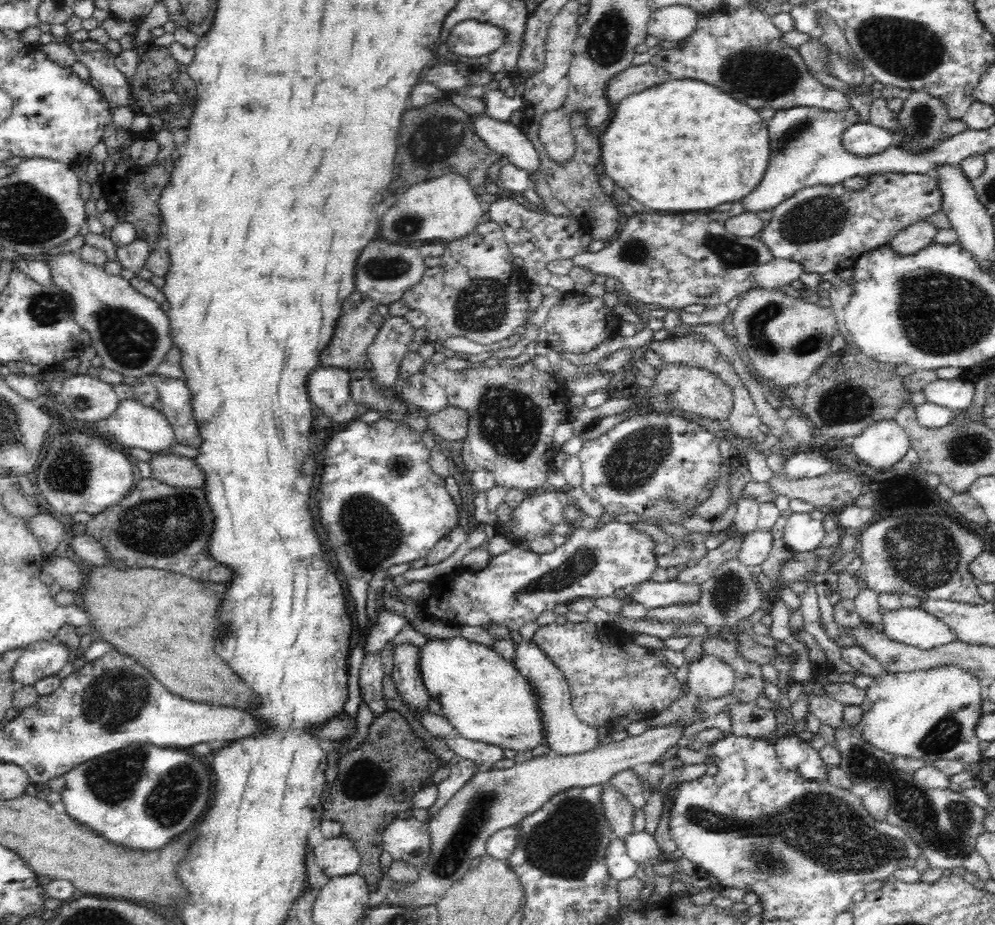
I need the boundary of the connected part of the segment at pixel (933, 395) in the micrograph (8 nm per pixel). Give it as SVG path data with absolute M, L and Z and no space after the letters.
M938 378L932 384L928 384L922 392L926 396L926 402L930 404L938 404L954 412L964 412L972 404L974 390L976 390L976 384L966 378L954 378L954 380Z

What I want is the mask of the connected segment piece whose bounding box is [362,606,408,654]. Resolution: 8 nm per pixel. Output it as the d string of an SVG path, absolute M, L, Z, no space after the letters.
M380 606L380 614L376 620L378 620L376 626L368 628L366 638L362 640L364 654L380 654L382 648L386 648L386 644L392 642L392 638L408 624L408 620L404 616L392 614L384 606Z

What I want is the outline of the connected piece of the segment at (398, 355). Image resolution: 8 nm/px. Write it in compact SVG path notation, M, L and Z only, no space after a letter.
M404 316L388 318L374 342L368 346L368 358L372 362L372 370L376 372L376 384L384 394L394 396L394 382L400 376L400 366L404 356L410 352L408 344L414 338L416 328Z

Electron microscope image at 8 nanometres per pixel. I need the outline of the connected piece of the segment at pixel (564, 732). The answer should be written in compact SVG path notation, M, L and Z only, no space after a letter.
M532 640L516 646L514 650L514 666L520 670L522 676L528 678L528 682L538 692L538 704L542 710L542 728L546 746L552 750L552 754L582 754L590 752L600 746L598 742L598 728L584 724L572 706L572 688L564 676L564 672L544 654L544 650Z

